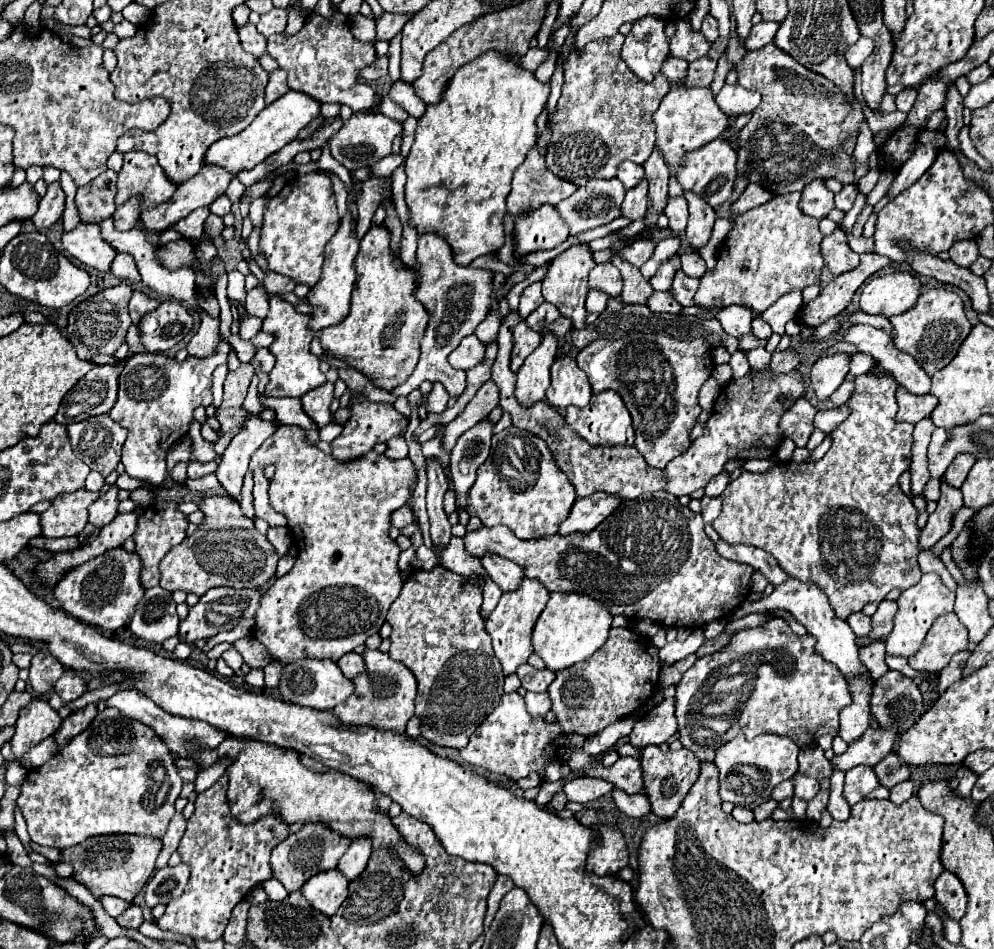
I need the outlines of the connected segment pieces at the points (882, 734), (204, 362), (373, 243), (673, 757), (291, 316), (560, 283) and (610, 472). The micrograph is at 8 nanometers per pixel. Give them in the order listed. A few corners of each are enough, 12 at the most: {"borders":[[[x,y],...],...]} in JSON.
{"borders":[[[872,728],[830,760],[846,772],[858,764],[876,766],[892,752],[894,732]],[[216,356],[128,358],[110,418],[128,476],[162,484],[166,452],[212,402]],[[372,226],[350,312],[324,352],[382,390],[408,380],[428,328],[412,268]],[[686,748],[640,756],[652,812],[672,818],[700,762]],[[274,294],[262,332],[276,356],[266,396],[326,382],[310,352],[310,314]],[[574,244],[556,256],[542,296],[584,330],[590,246]],[[510,312],[492,380],[516,428],[542,436],[578,496],[664,490],[632,446],[592,448],[544,402],[522,406],[510,370]]]}

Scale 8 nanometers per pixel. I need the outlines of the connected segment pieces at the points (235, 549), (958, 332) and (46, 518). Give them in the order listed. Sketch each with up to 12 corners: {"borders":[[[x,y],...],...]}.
{"borders":[[[228,496],[160,562],[160,586],[264,586],[278,556]],[[924,292],[890,322],[896,348],[934,376],[972,328],[962,298]],[[80,488],[40,514],[42,536],[78,536],[98,494]]]}

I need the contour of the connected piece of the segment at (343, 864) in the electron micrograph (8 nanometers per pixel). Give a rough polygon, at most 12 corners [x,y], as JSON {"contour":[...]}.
{"contour":[[354,840],[338,870],[354,880],[370,860],[370,840]]}

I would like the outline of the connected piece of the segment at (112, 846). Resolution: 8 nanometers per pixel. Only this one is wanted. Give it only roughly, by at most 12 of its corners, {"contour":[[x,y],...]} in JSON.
{"contour":[[106,834],[62,850],[96,898],[126,902],[152,876],[160,838]]}

